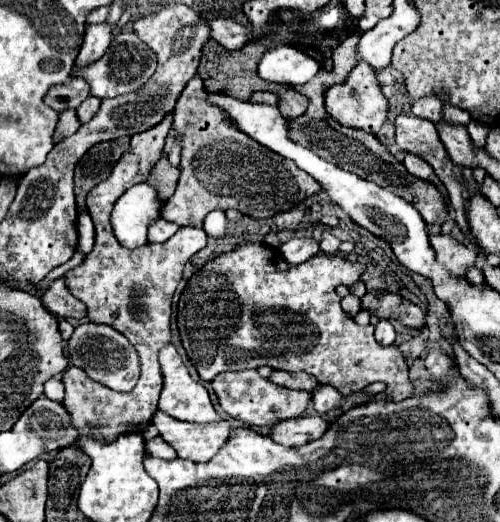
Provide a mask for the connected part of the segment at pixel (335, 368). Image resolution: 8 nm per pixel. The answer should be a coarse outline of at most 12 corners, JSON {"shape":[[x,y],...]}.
{"shape":[[245,242],[177,326],[201,380],[271,366],[413,396],[397,346],[335,288],[365,264]]}

